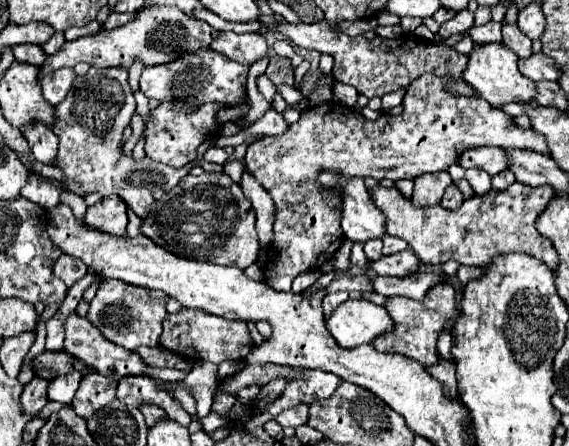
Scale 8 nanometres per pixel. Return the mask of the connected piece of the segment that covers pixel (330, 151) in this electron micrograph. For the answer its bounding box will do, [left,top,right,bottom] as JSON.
[246,74,548,292]

